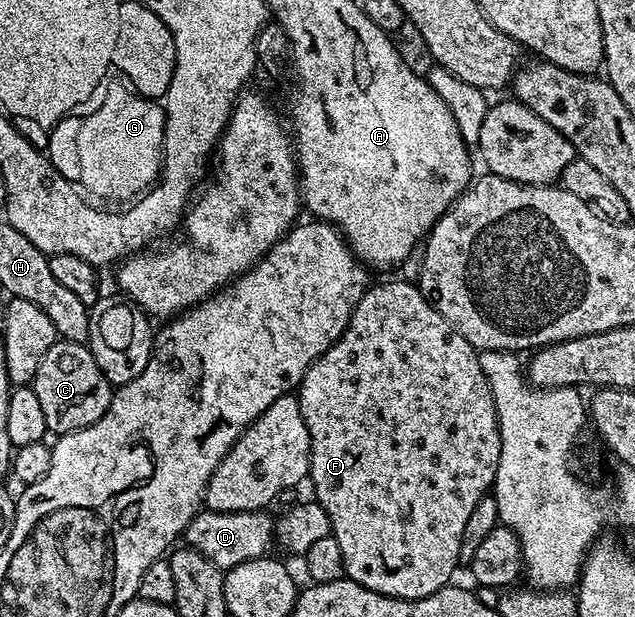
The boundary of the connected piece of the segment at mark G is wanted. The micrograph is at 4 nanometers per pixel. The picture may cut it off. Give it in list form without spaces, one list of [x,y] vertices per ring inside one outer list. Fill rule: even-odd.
[[[110,85],[106,87],[106,91],[107,101],[103,104],[102,110],[98,111],[97,115],[94,115],[94,118],[79,131],[81,141],[84,143],[79,143],[77,147],[86,147],[86,149],[83,160],[76,164],[79,179],[77,182],[95,200],[126,199],[125,201],[130,201],[141,196],[157,180],[162,170],[166,108],[159,100],[146,99],[126,85],[123,87]],[[105,131],[110,138],[104,149],[105,155],[95,158],[96,145],[93,137],[95,135],[100,139]]]

